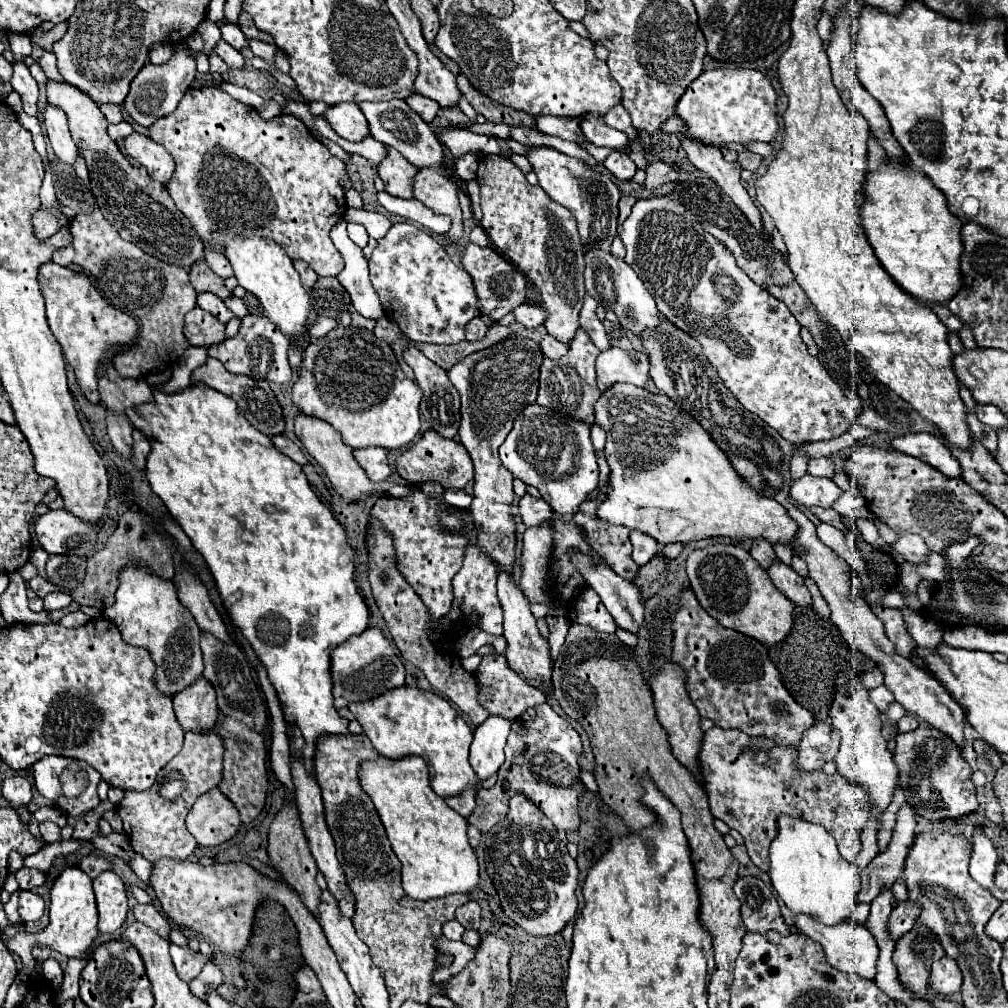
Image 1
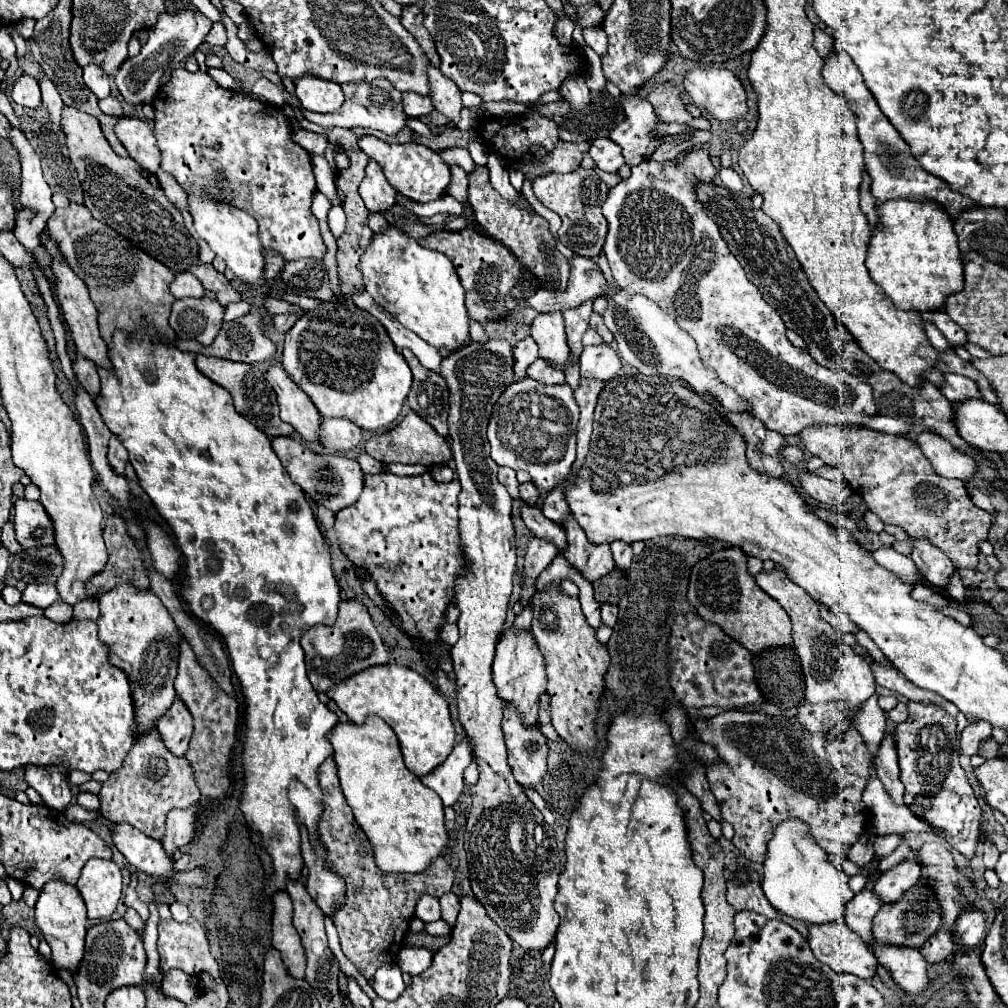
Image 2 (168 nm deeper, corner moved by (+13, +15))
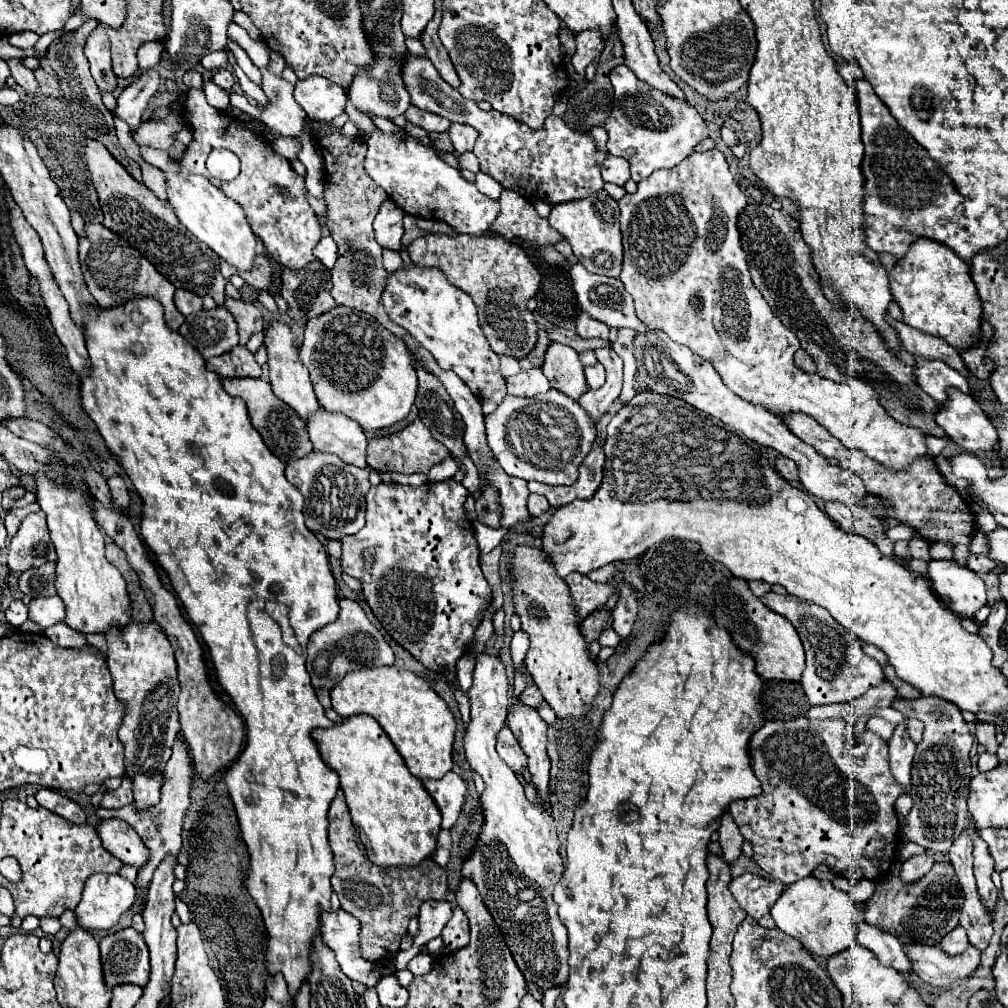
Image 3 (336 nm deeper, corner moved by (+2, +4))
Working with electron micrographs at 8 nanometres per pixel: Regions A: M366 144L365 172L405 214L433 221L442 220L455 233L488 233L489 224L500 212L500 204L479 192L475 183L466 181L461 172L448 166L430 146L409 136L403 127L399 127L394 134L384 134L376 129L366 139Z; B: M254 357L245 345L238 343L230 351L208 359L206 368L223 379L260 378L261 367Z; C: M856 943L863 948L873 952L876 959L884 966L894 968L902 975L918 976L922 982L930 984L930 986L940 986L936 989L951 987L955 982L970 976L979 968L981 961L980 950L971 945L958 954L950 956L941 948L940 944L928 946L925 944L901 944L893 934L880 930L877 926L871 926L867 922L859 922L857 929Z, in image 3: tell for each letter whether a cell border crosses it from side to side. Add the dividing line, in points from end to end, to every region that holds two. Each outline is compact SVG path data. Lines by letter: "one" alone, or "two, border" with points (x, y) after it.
A: one
B: one
C: two, border (903, 945), (903, 952), (908, 958), (912, 975)

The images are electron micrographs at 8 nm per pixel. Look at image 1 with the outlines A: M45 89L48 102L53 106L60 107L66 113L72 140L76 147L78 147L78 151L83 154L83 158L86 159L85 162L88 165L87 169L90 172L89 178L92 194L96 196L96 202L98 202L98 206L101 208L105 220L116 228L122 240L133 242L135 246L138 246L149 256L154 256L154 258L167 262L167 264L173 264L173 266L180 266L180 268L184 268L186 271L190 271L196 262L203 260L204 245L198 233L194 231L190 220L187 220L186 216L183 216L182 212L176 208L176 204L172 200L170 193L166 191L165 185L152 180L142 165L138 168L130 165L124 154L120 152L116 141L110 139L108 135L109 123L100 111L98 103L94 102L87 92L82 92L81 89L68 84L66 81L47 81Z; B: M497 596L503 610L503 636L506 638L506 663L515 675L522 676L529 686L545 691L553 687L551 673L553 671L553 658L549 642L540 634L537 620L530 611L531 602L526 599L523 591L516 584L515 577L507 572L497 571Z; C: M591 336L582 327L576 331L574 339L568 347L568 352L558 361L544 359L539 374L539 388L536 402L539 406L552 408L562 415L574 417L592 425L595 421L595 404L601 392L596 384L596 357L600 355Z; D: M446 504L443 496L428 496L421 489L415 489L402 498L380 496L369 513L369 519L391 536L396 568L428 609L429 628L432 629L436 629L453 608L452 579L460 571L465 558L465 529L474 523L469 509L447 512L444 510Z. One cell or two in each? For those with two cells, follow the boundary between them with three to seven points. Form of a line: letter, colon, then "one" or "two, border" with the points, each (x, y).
A: one
B: one
C: one
D: one

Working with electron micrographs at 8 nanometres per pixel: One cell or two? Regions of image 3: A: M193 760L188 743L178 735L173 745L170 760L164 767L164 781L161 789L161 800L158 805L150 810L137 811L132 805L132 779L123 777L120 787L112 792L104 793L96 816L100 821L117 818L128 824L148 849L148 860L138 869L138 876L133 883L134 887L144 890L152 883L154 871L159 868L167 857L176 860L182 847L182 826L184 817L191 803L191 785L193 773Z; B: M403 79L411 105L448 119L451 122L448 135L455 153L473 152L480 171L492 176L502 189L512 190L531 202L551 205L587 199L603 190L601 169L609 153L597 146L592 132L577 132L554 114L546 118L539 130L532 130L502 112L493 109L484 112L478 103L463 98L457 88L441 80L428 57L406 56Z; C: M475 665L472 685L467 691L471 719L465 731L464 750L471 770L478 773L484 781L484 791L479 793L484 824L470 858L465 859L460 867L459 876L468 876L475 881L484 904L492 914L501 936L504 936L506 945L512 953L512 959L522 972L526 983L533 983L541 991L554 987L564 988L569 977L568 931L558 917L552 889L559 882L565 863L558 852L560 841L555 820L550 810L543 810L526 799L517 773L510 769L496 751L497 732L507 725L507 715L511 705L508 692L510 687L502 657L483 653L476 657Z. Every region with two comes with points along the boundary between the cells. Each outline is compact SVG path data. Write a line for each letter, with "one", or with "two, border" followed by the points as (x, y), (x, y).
A: two, border (131, 805), (121, 805), (117, 808), (99, 807)
B: two, border (451, 123), (464, 123), (476, 131), (473, 151)
C: one

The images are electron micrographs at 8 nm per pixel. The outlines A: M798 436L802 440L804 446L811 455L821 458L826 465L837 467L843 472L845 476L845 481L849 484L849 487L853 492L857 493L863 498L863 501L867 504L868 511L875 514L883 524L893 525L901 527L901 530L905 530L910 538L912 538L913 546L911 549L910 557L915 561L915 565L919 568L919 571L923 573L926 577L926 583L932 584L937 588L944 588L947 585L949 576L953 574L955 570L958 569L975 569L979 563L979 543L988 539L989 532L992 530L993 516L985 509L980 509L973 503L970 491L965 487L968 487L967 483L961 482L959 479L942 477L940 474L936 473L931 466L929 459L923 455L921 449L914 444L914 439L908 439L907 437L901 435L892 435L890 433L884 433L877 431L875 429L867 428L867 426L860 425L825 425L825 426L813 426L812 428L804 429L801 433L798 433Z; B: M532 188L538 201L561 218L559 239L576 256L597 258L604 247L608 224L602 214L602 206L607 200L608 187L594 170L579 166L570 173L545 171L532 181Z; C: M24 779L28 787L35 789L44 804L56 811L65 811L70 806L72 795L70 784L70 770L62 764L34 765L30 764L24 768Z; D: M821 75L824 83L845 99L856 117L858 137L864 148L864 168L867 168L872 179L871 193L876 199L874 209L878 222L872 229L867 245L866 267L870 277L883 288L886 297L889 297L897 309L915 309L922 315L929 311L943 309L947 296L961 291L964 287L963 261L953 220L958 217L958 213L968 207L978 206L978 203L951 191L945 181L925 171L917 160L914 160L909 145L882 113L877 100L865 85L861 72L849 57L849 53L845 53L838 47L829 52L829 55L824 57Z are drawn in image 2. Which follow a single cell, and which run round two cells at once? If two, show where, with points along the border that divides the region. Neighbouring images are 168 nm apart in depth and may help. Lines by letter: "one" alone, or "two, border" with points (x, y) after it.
A: two, border (912, 538), (921, 537), (934, 544), (956, 569)
B: one
C: one
D: two, border (876, 204), (900, 196), (911, 196), (919, 200), (933, 198), (952, 220)

